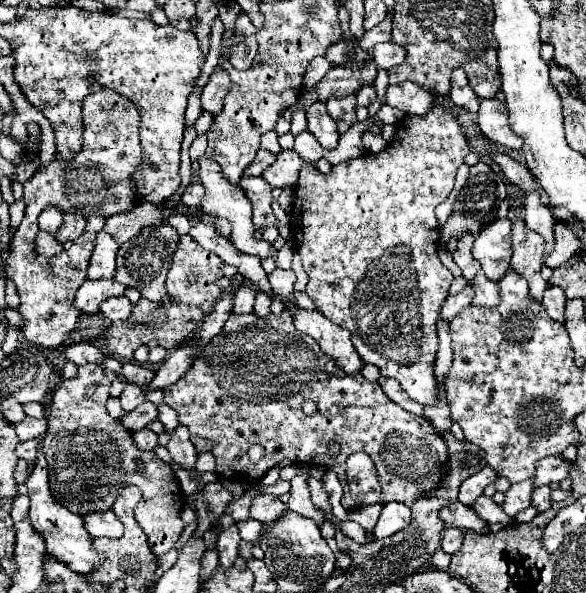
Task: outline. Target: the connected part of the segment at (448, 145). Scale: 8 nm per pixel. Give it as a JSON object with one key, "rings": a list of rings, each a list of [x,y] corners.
{"rings":[[[436,105],[434,109],[430,109],[430,113],[426,113],[424,117],[418,115],[406,115],[400,123],[398,129],[392,137],[392,141],[388,143],[388,147],[380,153],[366,153],[362,157],[338,163],[332,167],[330,173],[322,175],[318,169],[314,169],[314,165],[306,165],[306,169],[302,169],[296,191],[294,191],[294,207],[292,207],[292,233],[294,233],[294,243],[296,249],[302,257],[302,267],[310,277],[310,283],[306,285],[306,293],[310,299],[314,299],[314,303],[318,305],[318,311],[322,315],[326,315],[332,323],[346,327],[352,333],[352,343],[360,355],[360,359],[364,363],[372,363],[380,369],[382,377],[394,377],[402,389],[418,403],[422,405],[434,405],[438,399],[438,383],[436,383],[436,375],[434,375],[434,363],[436,363],[436,351],[438,351],[438,333],[436,333],[436,321],[438,321],[438,309],[442,305],[442,301],[448,297],[448,289],[452,283],[452,273],[450,269],[446,269],[440,259],[438,259],[438,237],[440,237],[440,229],[438,229],[438,219],[434,215],[434,209],[448,199],[450,191],[454,189],[454,179],[456,179],[456,169],[464,163],[464,157],[470,153],[468,143],[460,131],[458,121],[444,111],[440,105]]]}

